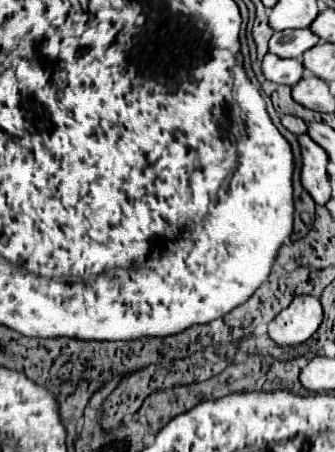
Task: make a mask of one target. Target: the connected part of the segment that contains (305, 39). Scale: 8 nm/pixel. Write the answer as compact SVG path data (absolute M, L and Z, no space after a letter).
M309 28L305 30L281 30L275 32L269 40L269 52L281 58L301 58L305 50L313 48L319 42L319 36L313 36Z

